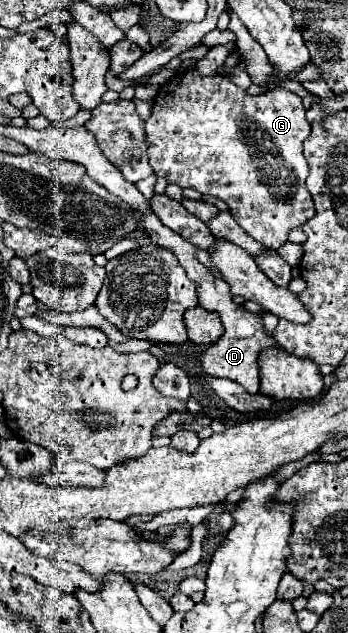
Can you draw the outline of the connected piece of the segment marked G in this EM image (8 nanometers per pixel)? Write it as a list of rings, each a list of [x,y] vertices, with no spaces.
[[[197,69],[195,71],[185,71],[185,75],[177,73],[157,91],[155,103],[153,103],[153,113],[145,121],[145,131],[147,131],[147,145],[149,145],[149,163],[151,163],[157,177],[165,177],[167,183],[179,185],[181,189],[195,189],[201,195],[223,199],[229,205],[231,215],[235,217],[235,221],[245,229],[245,233],[249,233],[253,239],[257,239],[265,247],[281,247],[283,243],[287,243],[289,229],[291,227],[301,227],[301,217],[303,217],[303,223],[305,223],[305,221],[309,221],[311,211],[315,213],[313,199],[311,199],[311,195],[309,195],[309,191],[305,187],[305,179],[309,175],[309,165],[307,165],[307,161],[303,157],[303,151],[301,151],[303,141],[309,137],[309,121],[305,119],[305,107],[301,103],[301,97],[291,93],[289,89],[277,87],[277,89],[265,91],[261,95],[251,95],[249,91],[245,91],[245,89],[237,87],[235,83],[231,83],[221,73],[205,75],[205,77],[199,75]]]

